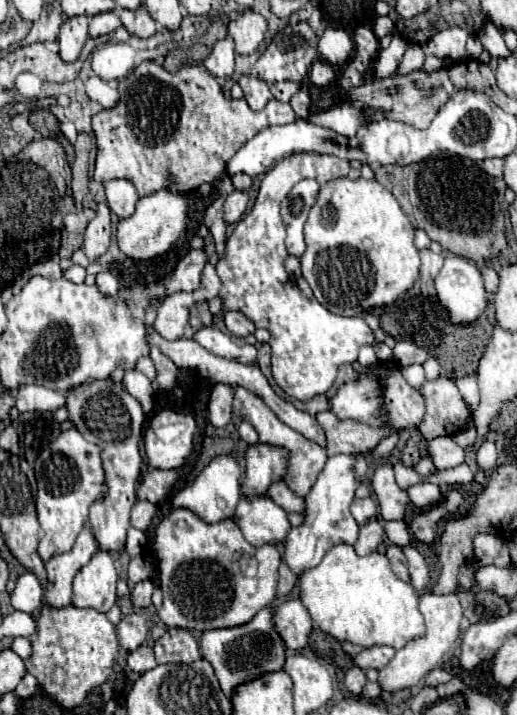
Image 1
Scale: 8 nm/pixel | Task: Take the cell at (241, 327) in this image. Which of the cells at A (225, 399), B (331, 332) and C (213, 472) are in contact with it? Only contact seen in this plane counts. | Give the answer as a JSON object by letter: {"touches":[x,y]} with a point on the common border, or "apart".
{"A":"apart","B":{"touches":[243,313]},"C":"apart"}

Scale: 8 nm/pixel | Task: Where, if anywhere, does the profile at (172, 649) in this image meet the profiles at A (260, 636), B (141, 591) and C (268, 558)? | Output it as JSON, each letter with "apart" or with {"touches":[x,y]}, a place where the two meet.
{"A":{"touches":[199,646]},"B":"apart","C":{"touches":[182,627]}}

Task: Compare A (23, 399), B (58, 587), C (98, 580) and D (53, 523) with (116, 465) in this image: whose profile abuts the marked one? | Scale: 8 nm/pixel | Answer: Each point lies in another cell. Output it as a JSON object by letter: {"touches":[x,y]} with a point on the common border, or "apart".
{"A":{"touches":[65,398]},"B":{"touches":[94,535]},"C":{"touches":[106,550]},"D":{"touches":[101,464]}}

